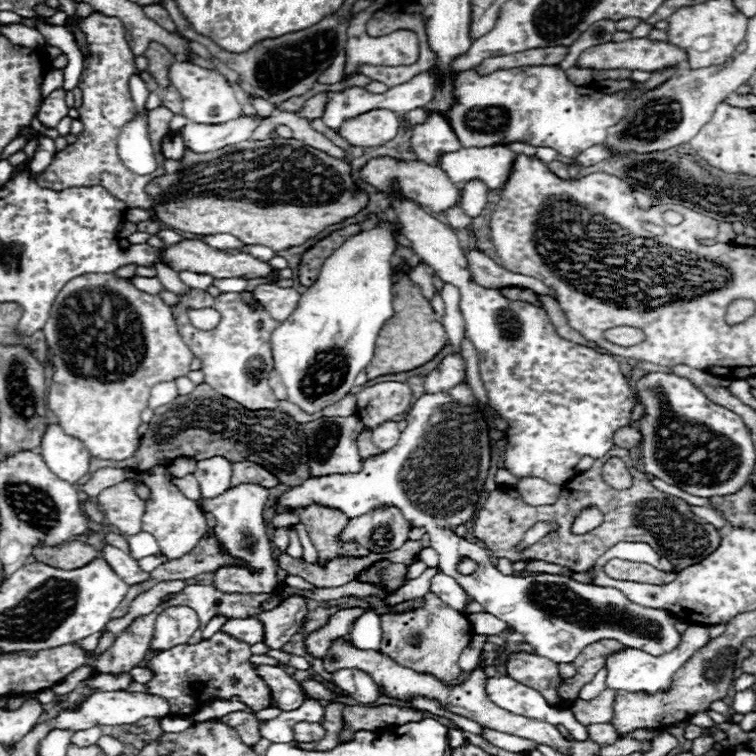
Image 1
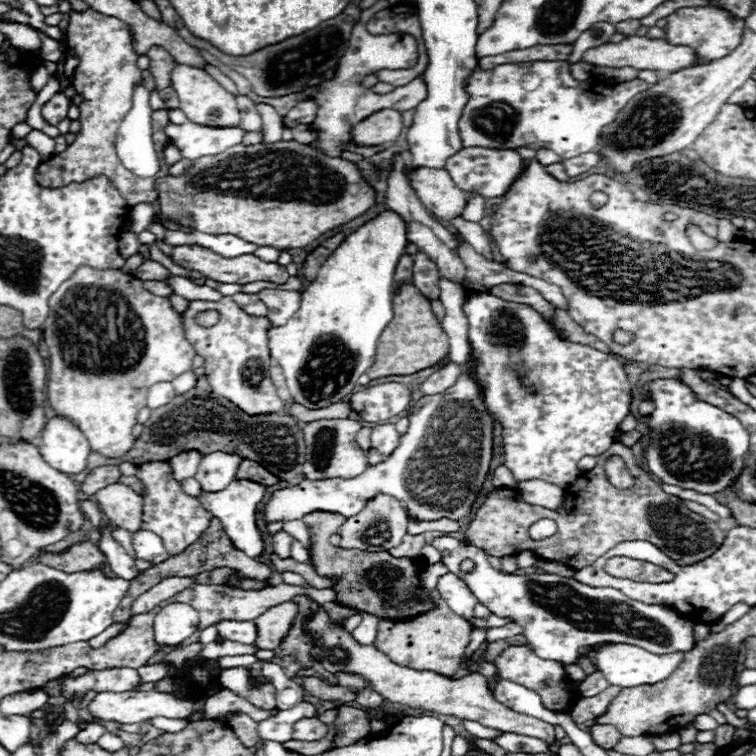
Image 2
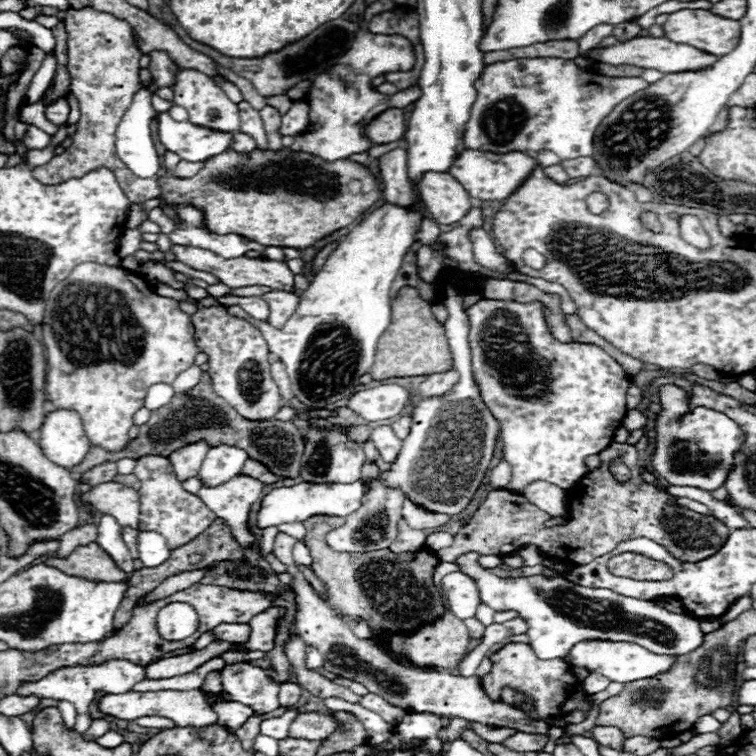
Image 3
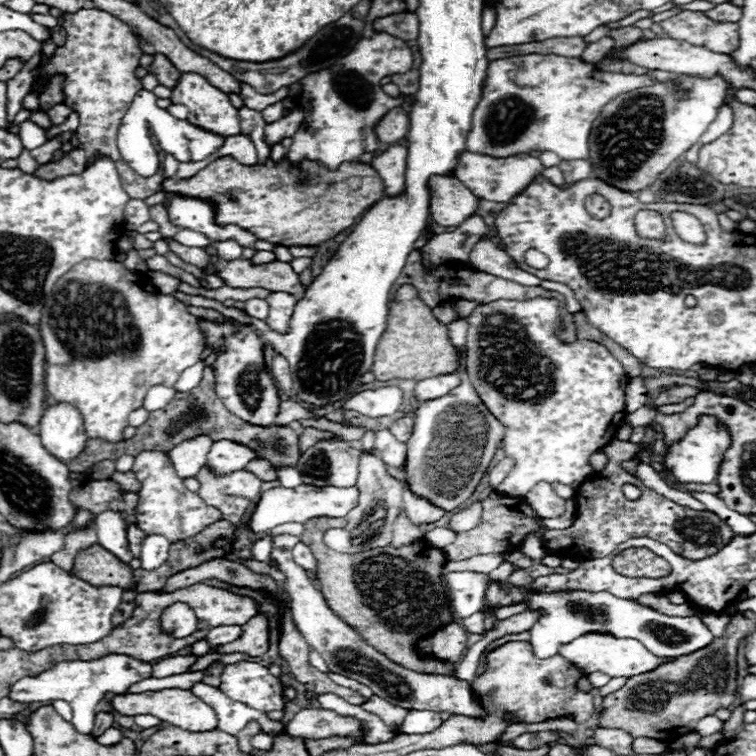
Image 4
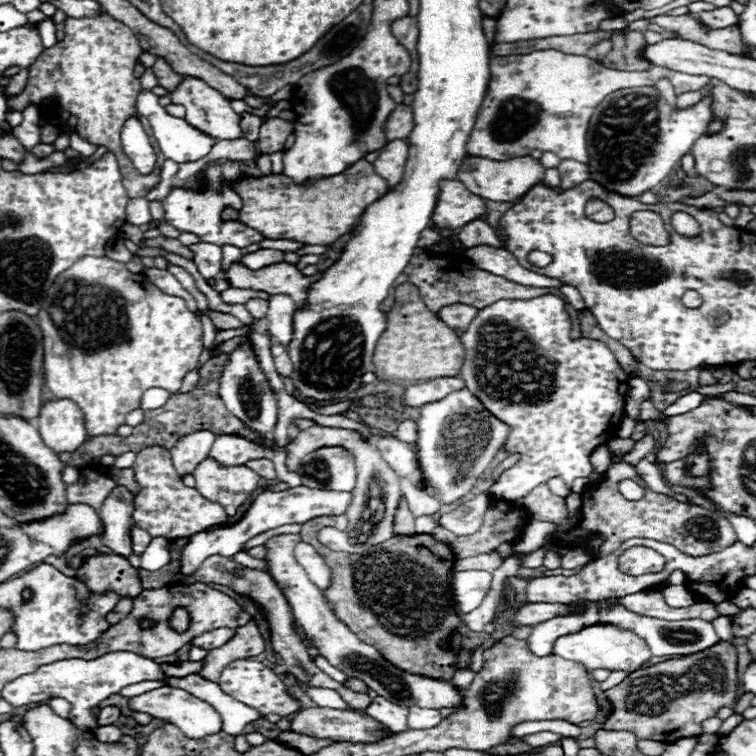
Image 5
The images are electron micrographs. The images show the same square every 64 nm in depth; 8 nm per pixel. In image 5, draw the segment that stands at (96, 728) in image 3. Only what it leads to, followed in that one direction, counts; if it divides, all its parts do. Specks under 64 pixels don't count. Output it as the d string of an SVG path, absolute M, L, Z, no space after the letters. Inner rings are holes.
M106 706L100 710L100 716L98 716L98 726L106 726L106 724L114 724L118 718L120 718L120 708L118 706Z

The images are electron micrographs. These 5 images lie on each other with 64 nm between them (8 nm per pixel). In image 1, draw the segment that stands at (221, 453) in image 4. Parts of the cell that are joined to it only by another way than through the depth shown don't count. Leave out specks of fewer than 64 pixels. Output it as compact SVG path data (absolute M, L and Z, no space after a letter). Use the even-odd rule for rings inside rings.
M212 456L206 460L200 460L196 464L194 472L202 498L214 498L216 494L222 494L224 490L230 488L230 478L232 478L232 462L226 460L224 456Z

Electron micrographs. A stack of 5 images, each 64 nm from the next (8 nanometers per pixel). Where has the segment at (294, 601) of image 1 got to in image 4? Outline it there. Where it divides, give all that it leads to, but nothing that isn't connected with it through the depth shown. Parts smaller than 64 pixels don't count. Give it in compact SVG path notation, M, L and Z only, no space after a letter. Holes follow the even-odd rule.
M254 616L248 624L242 626L242 634L236 642L228 646L218 646L216 652L220 654L248 654L248 656L262 656L268 650L268 626L264 616Z

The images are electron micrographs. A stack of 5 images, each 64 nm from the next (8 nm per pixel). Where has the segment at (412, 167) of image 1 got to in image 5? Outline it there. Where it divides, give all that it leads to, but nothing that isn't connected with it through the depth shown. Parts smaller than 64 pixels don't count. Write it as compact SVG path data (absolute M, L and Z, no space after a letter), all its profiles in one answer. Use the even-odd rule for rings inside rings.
M458 180L440 182L440 202L434 210L434 224L438 228L462 228L472 220L480 220L486 214L486 204L476 194L468 192Z

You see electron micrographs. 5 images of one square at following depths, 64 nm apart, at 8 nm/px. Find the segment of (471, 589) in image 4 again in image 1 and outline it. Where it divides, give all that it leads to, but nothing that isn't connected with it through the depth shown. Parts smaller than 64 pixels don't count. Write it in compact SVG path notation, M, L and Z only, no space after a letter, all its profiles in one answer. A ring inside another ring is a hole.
M436 574L436 576L432 578L430 590L432 590L440 600L444 600L450 608L466 614L466 604L470 602L470 596L464 592L464 588L462 588L452 576Z

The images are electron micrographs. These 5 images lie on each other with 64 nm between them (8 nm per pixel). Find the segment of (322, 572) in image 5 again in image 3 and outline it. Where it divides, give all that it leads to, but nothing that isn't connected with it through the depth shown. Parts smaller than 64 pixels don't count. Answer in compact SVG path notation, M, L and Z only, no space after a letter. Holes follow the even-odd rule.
M296 542L294 546L294 562L296 564L302 564L302 566L310 566L312 564L312 556L310 556L310 550L306 548L304 542Z

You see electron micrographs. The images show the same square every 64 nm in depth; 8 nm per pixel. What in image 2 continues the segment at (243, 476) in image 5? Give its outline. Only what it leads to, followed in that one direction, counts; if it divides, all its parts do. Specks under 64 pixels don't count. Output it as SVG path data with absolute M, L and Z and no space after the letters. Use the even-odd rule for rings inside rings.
M234 480L224 490L218 490L218 492L204 492L202 490L198 494L202 506L222 522L224 532L228 534L232 544L238 550L244 550L244 554L248 554L250 558L258 558L264 552L264 542L262 542L262 536L256 528L256 506L258 506L258 502L262 502L264 490L266 490L266 486L260 486L258 482Z

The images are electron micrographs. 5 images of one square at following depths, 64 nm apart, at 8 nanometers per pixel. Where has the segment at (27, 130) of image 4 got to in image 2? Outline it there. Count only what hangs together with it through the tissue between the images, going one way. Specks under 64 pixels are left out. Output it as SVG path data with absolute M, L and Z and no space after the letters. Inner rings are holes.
M32 130L32 132L24 138L24 142L26 142L28 146L32 146L32 148L40 150L40 154L44 154L44 158L46 158L46 160L48 160L48 158L52 158L52 152L54 152L56 142L54 142L54 138L46 136L44 132L40 132L40 130Z

